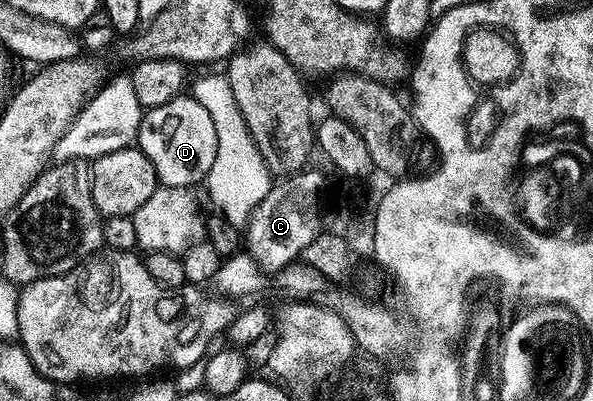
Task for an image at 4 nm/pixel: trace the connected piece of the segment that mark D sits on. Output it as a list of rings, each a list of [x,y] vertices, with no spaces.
[[[181,93],[164,105],[149,107],[141,114],[138,146],[154,165],[157,180],[163,186],[195,188],[196,183],[203,184],[207,180],[210,165],[214,165],[218,137],[214,133],[214,121],[210,121],[210,113],[206,113],[206,109],[202,109],[202,105],[191,94]]]

